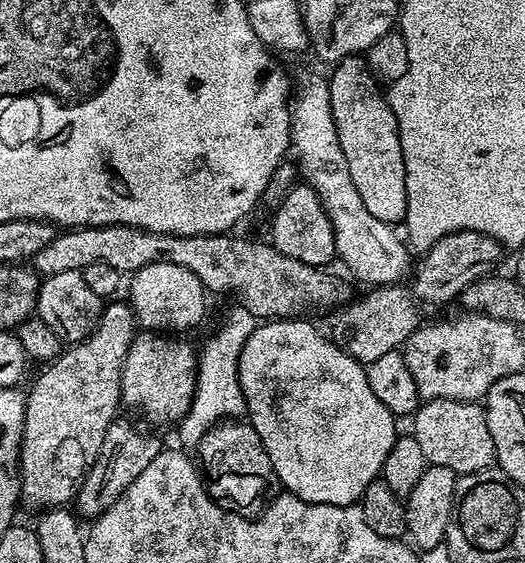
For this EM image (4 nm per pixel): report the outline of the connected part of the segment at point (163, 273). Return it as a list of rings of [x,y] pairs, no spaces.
[[[169,262],[149,263],[132,273],[129,305],[136,323],[146,331],[180,332],[197,325],[205,314],[207,291],[191,270]]]

